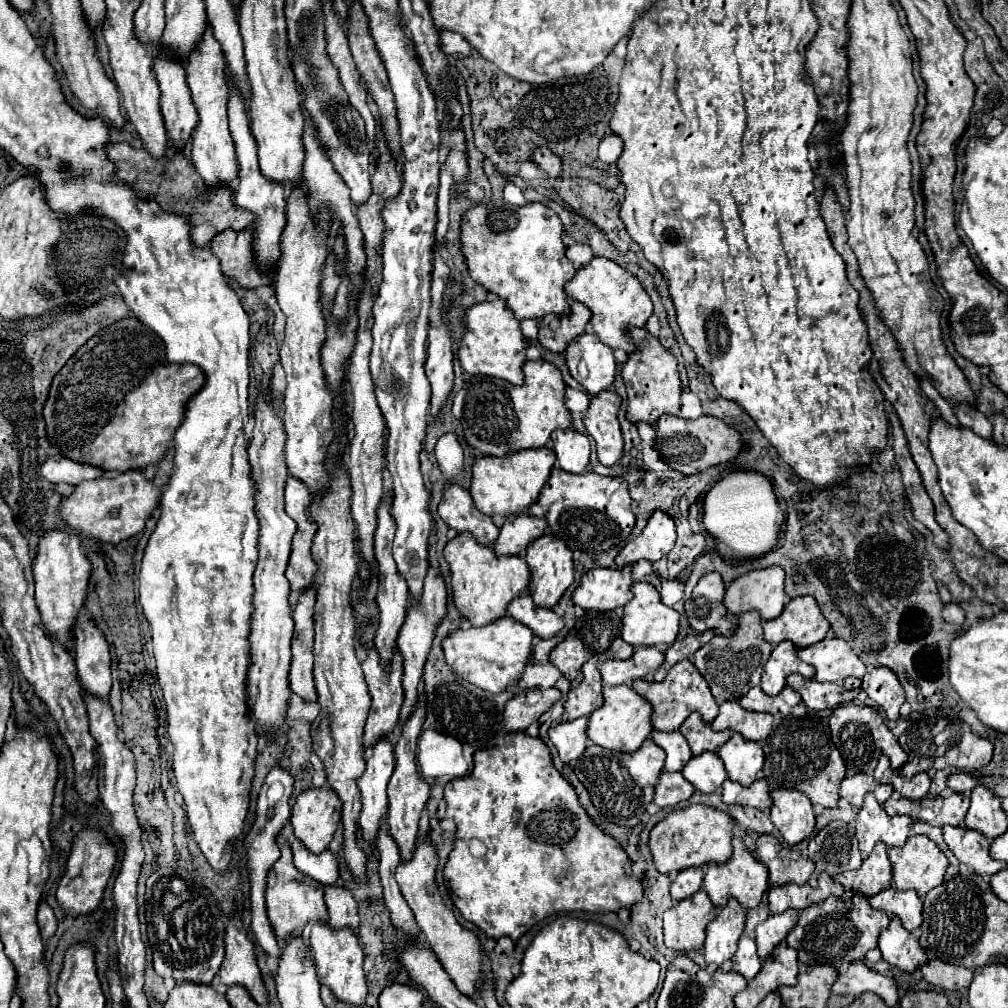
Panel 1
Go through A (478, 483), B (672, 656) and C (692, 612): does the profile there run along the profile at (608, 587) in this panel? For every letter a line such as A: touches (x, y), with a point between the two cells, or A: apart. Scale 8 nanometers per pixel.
A: apart
B: apart
C: apart

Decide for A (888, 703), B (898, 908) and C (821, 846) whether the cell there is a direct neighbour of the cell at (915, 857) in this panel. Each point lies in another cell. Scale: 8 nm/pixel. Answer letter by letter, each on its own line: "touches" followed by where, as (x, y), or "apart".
A: apart
B: touches (907, 890)
C: apart

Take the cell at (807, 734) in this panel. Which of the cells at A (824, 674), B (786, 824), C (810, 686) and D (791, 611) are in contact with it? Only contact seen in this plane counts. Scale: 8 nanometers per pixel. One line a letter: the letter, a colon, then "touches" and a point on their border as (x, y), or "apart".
A: apart
B: touches (799, 791)
C: touches (817, 710)
D: apart

